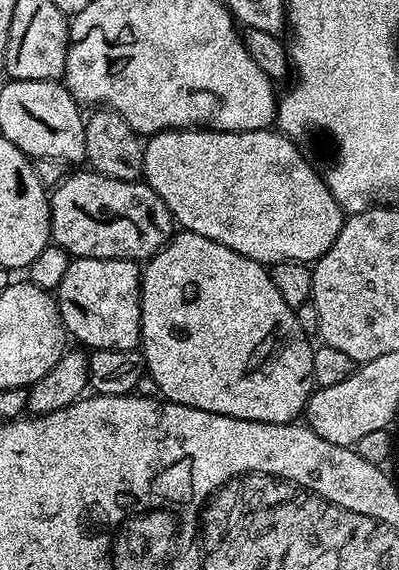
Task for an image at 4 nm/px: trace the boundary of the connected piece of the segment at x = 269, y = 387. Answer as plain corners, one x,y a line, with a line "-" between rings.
181,229
173,238
144,264
141,273
141,346
145,356
145,370
158,386
160,394
168,402
187,405
195,409
203,409
207,413
219,413
236,419
250,419
260,423
291,423
304,412
309,403
309,396
315,390
311,373
311,357
314,348
309,347
310,340
299,325
297,312
287,305
287,301
279,293
272,274
262,264
253,259
243,257
243,253
235,253
235,249
227,249
227,245
219,245
219,241
211,241
207,237
199,237
199,233

